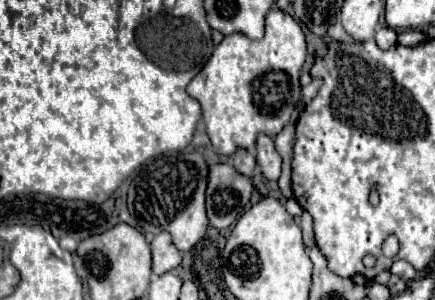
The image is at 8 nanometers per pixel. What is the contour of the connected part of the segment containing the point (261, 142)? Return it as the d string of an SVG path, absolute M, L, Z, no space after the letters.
M260 134L256 140L256 160L262 168L262 174L268 180L278 180L282 172L282 156L274 148L274 140L270 136Z

